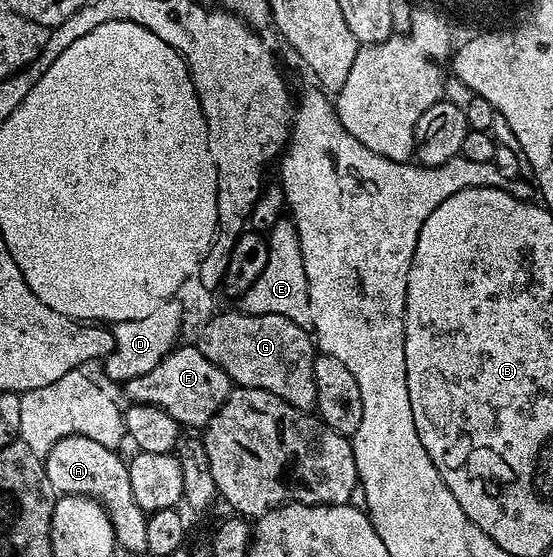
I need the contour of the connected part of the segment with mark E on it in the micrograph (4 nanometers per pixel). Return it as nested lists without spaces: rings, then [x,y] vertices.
[[[289,218],[277,221],[267,232],[267,258],[265,269],[257,282],[243,292],[239,300],[242,311],[251,314],[281,314],[305,329],[312,329],[309,310],[308,282],[305,278],[304,259],[301,258],[300,240],[295,224]]]

